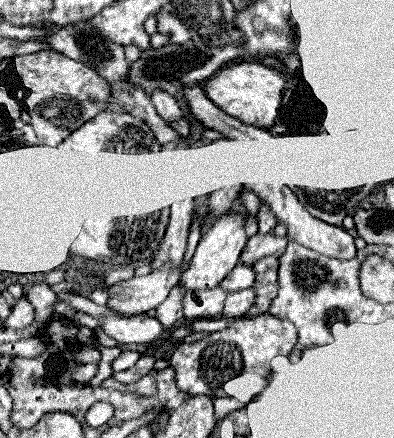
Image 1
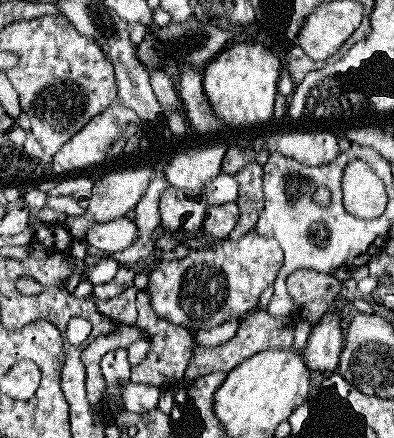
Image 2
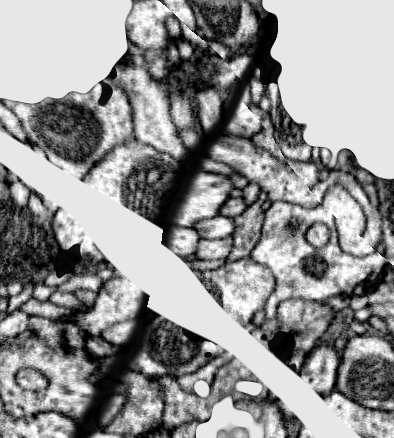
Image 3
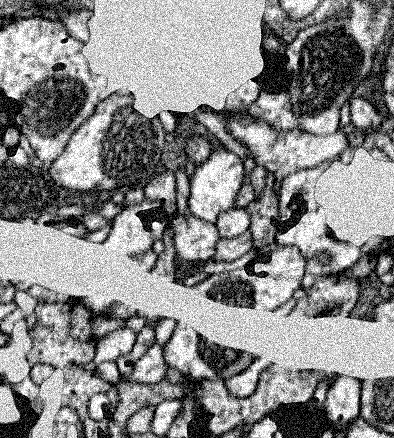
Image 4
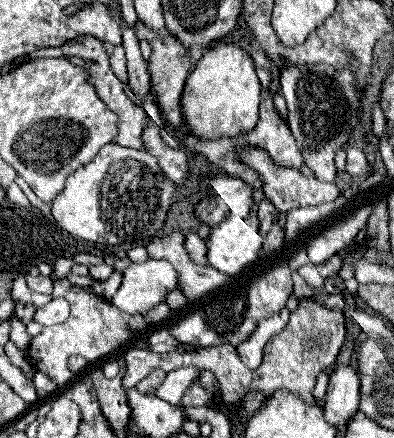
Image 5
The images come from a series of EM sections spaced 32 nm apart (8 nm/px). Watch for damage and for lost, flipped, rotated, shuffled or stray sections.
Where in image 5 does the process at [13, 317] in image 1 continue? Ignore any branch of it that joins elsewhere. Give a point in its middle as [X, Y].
[53, 313]

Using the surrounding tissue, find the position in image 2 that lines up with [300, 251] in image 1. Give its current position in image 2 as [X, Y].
[284, 160]

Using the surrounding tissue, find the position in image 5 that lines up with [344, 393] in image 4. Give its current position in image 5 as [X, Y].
[345, 382]

